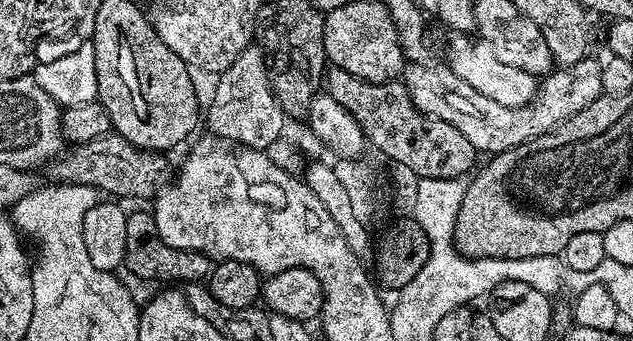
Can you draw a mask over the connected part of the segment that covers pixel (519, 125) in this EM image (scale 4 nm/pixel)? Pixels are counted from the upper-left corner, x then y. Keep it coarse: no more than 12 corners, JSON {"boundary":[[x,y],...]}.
{"boundary":[[446,62],[407,63],[424,115],[479,153],[520,146],[603,95],[602,64],[541,77],[522,108],[468,86]]}

